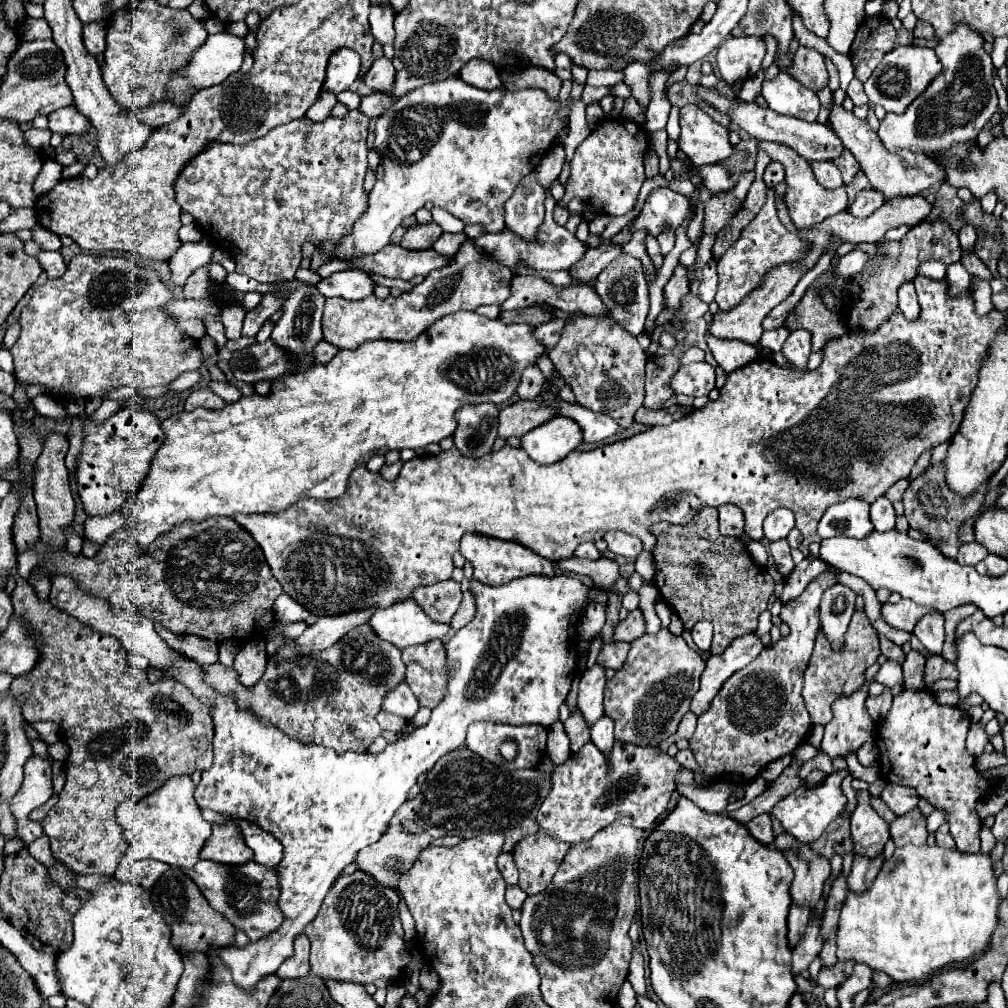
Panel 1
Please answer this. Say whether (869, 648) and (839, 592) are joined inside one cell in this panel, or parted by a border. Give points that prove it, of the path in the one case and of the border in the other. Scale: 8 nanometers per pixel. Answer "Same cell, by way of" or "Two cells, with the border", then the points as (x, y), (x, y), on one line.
Two cells, with the border (820, 630), (825, 634), (825, 639), (828, 639), (829, 647), (831, 647), (833, 651), (844, 651), (845, 635), (847, 635), (847, 631), (855, 610)

